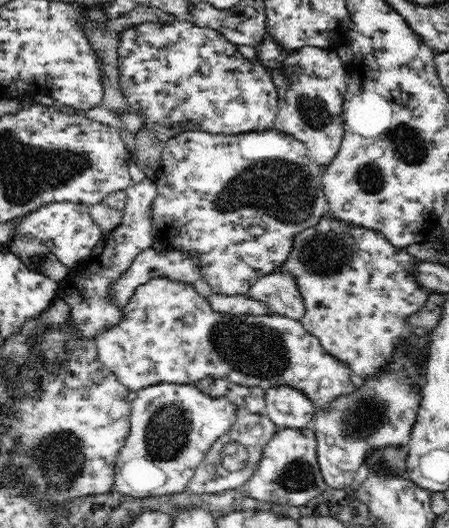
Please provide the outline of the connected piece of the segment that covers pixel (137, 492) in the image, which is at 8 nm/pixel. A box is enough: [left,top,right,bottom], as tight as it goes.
[114,383,237,499]

